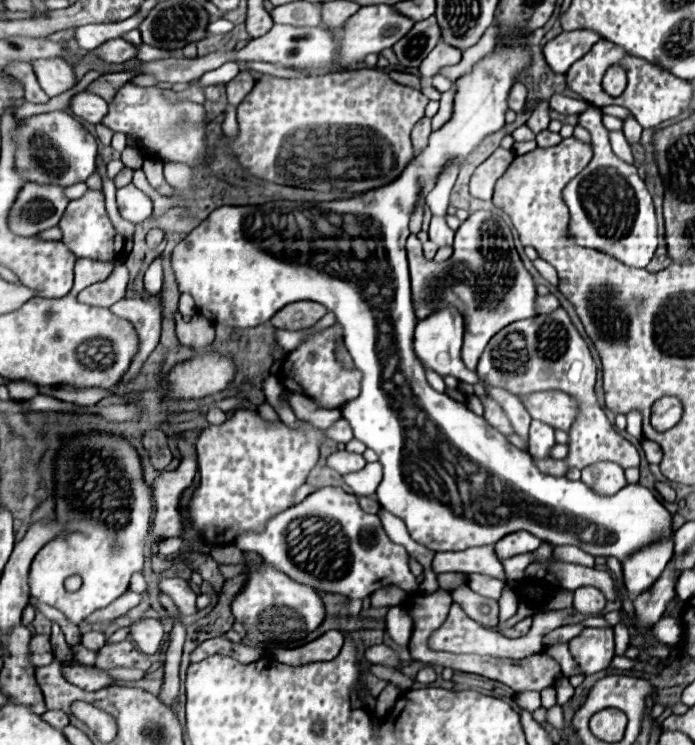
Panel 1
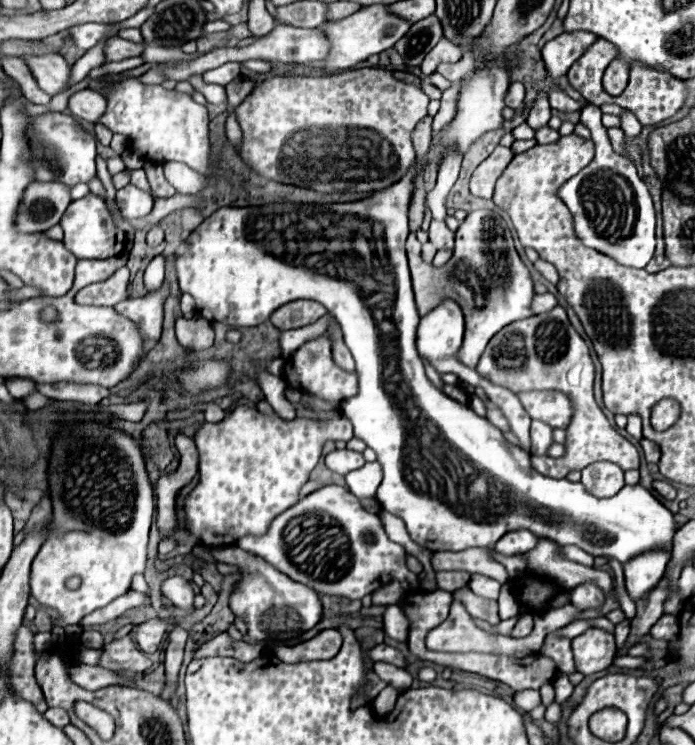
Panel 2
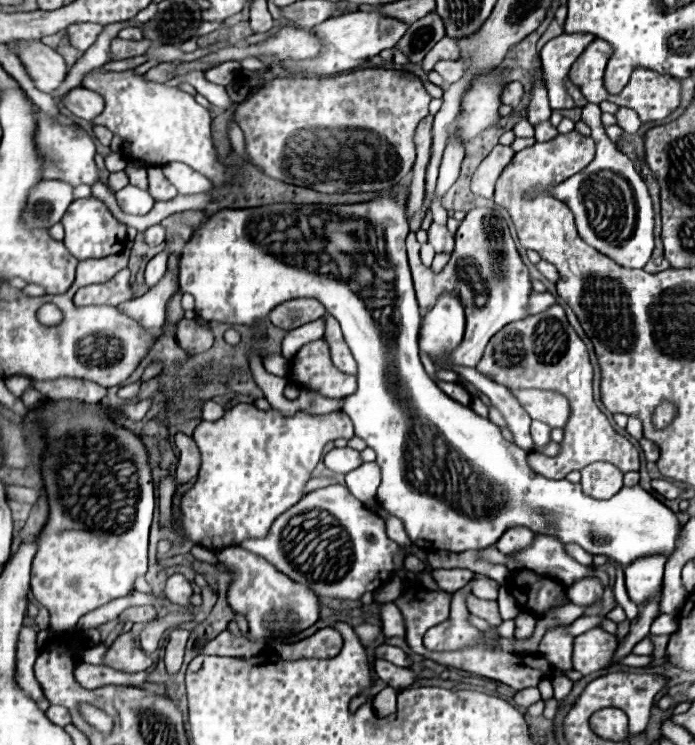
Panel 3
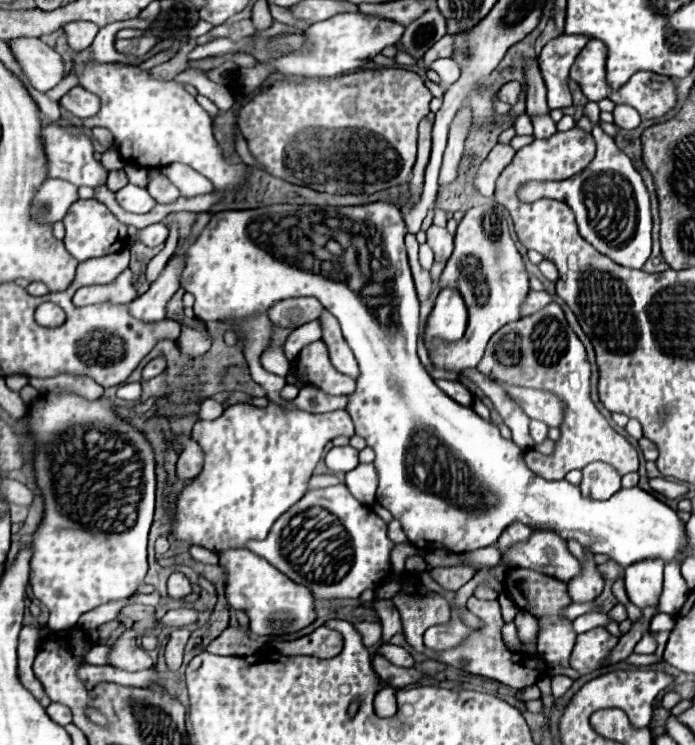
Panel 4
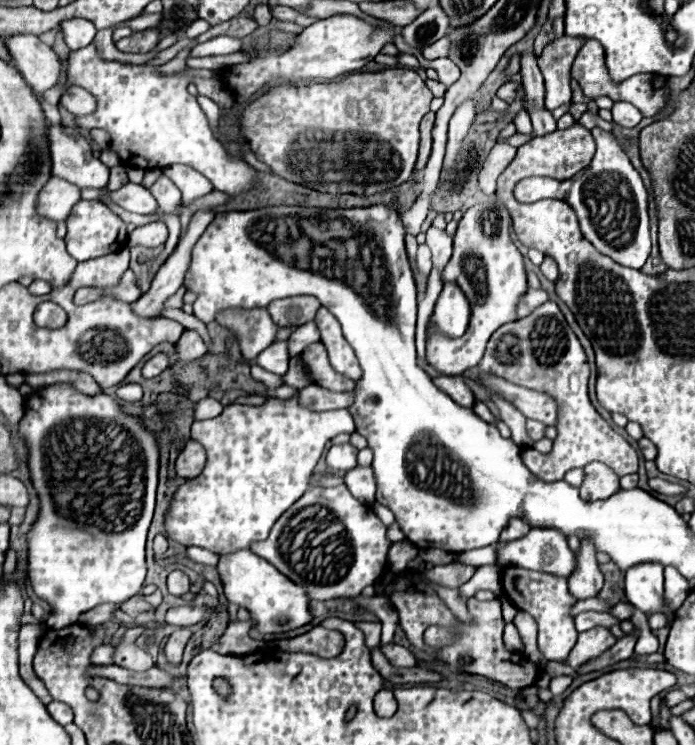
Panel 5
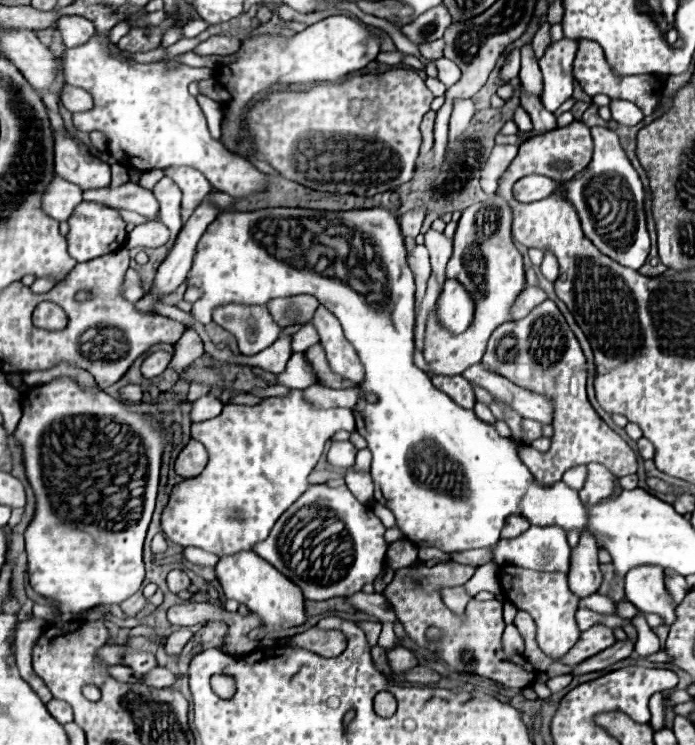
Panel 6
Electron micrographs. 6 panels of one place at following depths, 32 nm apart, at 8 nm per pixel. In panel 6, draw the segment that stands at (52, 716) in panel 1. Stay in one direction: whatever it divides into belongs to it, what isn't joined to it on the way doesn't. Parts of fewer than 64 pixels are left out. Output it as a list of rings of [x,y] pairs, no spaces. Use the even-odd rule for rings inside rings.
[[[50,700],[46,704],[46,708],[56,718],[56,722],[60,722],[60,724],[72,722],[72,708],[66,702],[62,702],[62,700]]]

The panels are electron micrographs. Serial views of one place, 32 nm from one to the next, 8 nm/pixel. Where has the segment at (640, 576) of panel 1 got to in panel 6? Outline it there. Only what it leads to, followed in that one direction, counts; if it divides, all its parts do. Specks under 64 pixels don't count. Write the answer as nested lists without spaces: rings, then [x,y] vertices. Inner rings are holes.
[[[658,566],[632,568],[626,574],[626,600],[640,612],[660,614],[666,626],[674,624],[676,620],[676,612],[670,612],[672,602],[664,588],[664,570]]]

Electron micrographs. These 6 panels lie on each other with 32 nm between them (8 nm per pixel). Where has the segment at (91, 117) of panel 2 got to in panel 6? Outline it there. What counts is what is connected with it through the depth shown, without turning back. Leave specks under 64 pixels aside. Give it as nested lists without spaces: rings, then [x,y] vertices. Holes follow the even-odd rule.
[[[64,84],[62,94],[60,94],[60,104],[74,114],[76,112],[88,112],[88,110],[92,110],[92,96],[78,86]]]

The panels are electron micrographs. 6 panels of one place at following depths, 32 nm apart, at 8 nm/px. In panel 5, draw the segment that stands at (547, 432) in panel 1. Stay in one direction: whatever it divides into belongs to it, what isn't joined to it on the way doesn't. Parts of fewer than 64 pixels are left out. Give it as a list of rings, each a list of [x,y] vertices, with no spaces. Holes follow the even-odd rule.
[[[528,420],[526,428],[528,428],[528,434],[530,434],[530,438],[532,438],[534,442],[538,442],[538,440],[542,440],[542,438],[544,438],[546,426],[544,426],[542,422],[536,422],[536,420]]]

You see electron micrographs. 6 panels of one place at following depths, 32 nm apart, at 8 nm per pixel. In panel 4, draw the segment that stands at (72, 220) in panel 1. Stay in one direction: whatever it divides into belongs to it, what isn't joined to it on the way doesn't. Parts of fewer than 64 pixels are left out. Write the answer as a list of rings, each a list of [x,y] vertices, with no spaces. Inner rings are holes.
[[[96,198],[94,200],[76,200],[74,206],[70,206],[70,212],[66,216],[66,220],[62,220],[66,226],[66,238],[64,244],[68,248],[68,252],[78,260],[90,260],[90,258],[100,258],[100,256],[108,256],[108,254],[116,254],[124,248],[126,244],[126,224],[118,222],[116,216]]]

